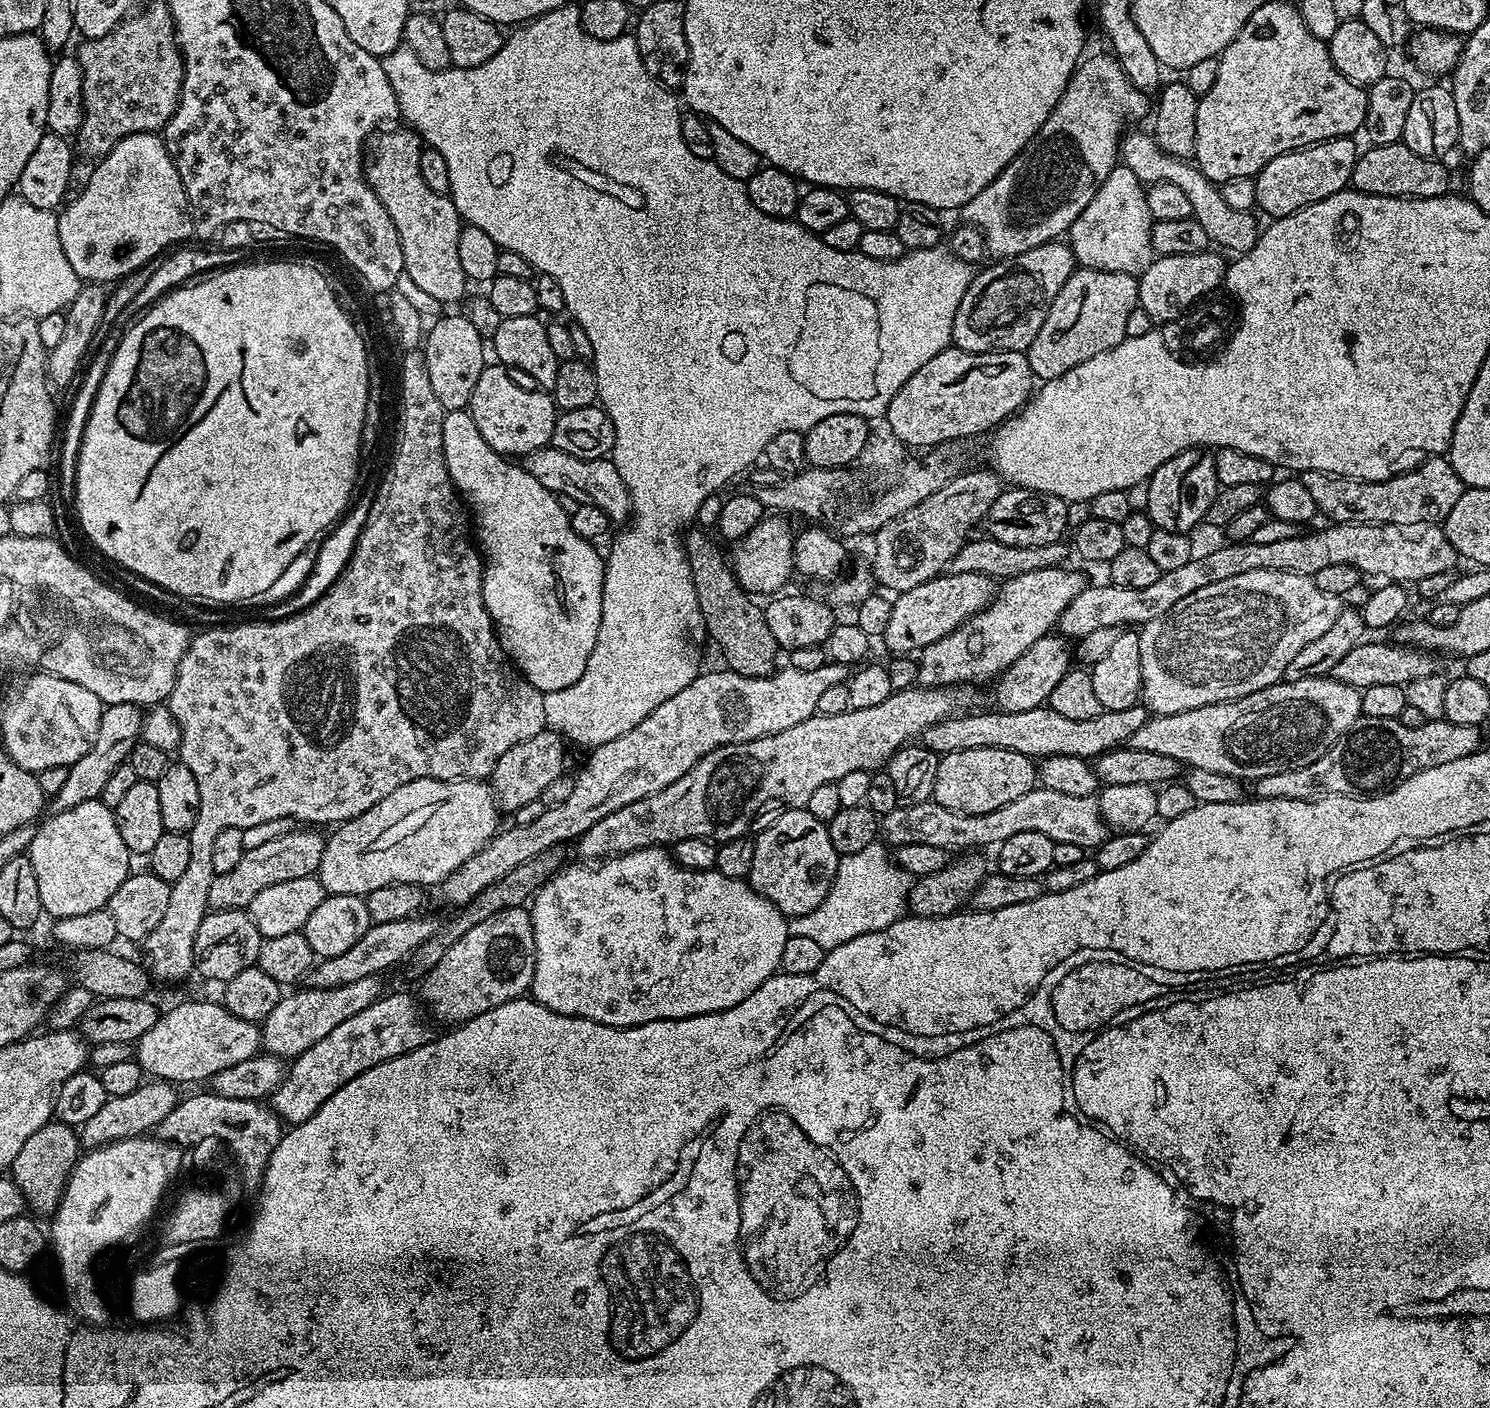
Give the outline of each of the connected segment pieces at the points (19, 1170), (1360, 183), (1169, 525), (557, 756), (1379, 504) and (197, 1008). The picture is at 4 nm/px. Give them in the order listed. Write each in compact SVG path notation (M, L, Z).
M49 1122L34 1130L30 1138L26 1138L22 1150L18 1150L18 1158L14 1158L12 1163L10 1179L23 1194L25 1205L29 1209L33 1208L31 1209L33 1213L41 1212L48 1217L55 1213L60 1199L64 1197L64 1188L81 1152L82 1145L77 1129L70 1124Z
M1402 142L1399 144L1374 144L1357 155L1351 187L1357 192L1375 196L1413 196L1434 198L1449 195L1448 168L1443 159L1431 160L1414 154Z
M1191 448L1170 462L1162 462L1158 470L1148 479L1149 504L1147 516L1156 528L1171 532L1191 533L1191 528L1205 523L1204 515L1214 502L1218 485L1216 482L1216 458L1211 451L1203 448Z
M551 730L534 734L534 738L518 742L518 746L510 746L510 750L506 750L502 758L498 758L496 768L490 777L497 805L505 813L513 814L527 803L539 800L542 790L546 790L546 786L550 786L554 778L565 775L564 748L566 749L564 737Z
M1430 456L1417 468L1403 472L1401 476L1391 476L1382 482L1348 480L1344 476L1332 476L1328 472L1305 472L1302 479L1306 491L1314 497L1314 506L1321 517L1329 516L1329 521L1338 524L1409 524L1410 522L1430 522L1440 524L1448 517L1450 510L1462 498L1466 485L1460 481L1452 461L1444 456Z
M188 1000L185 1004L176 1004L172 1009L167 1012L167 1010L161 1011L158 1022L154 1022L154 1026L150 1026L150 1030L146 1030L146 1034L142 1034L142 1038L137 1040L134 1045L134 1059L136 1059L141 1066L143 1066L145 1073L149 1077L158 1080L167 1080L177 1086L183 1086L183 1084L196 1084L199 1080L203 1082L208 1082L211 1080L212 1076L218 1074L222 1070L226 1070L227 1067L237 1066L238 1062L244 1062L246 1059L250 1059L257 1055L262 1048L262 1028L259 1023L251 1024L246 1022L242 1018L238 1018L234 1014L230 1014L226 1009L224 1009L223 1003L217 1002L216 1004L212 1000Z

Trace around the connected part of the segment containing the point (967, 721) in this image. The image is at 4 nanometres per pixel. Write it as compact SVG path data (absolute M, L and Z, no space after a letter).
M1143 703L1130 706L1130 710L1110 710L1098 714L1098 718L1066 718L1058 710L1041 706L1021 712L972 712L969 716L953 714L927 728L922 737L923 747L940 756L954 754L958 750L1014 750L1033 758L1045 756L1077 756L1091 761L1111 748L1119 748L1131 741L1134 730L1141 729L1150 715Z

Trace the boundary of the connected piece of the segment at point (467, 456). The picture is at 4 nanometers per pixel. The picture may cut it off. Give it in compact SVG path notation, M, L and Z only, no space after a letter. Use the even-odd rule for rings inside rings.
M466 410L459 412L445 411L444 421L442 422L442 454L446 458L446 470L452 479L452 485L463 503L466 505L467 511L470 513L471 519L474 521L474 536L478 541L478 547L482 553L484 561L484 577L482 578L482 598L486 610L492 619L492 626L496 630L496 639L500 642L500 648L504 655L508 657L516 666L517 672L521 676L525 676L539 692L557 692L558 690L566 690L566 686L574 686L578 682L578 678L582 678L582 670L586 670L586 662L590 662L590 654L594 650L594 642L598 638L598 630L602 622L602 586L604 585L604 566L605 557L600 556L600 552L595 543L586 538L578 538L578 534L574 534L574 526L569 509L563 508L559 504L557 493L546 490L546 486L542 486L542 482L538 482L538 478L534 478L529 474L527 467L518 465L507 456L500 456L490 446L486 446L486 442L482 438L482 434L478 434L478 426L474 426L474 418Z

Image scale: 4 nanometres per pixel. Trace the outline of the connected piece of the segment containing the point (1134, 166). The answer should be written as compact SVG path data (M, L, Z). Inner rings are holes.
M1129 131L1122 140L1122 162L1130 170L1134 170L1141 184L1147 186L1158 182L1174 182L1174 186L1179 186L1186 194L1186 198L1190 198L1193 217L1202 226L1202 230L1206 230L1209 241L1217 249L1225 253L1239 254L1249 252L1255 246L1262 228L1261 225L1256 225L1252 212L1233 210L1226 203L1226 198L1222 198L1219 187L1213 181L1207 180L1195 163L1179 160L1178 157L1163 152L1155 136L1147 131L1131 132Z

